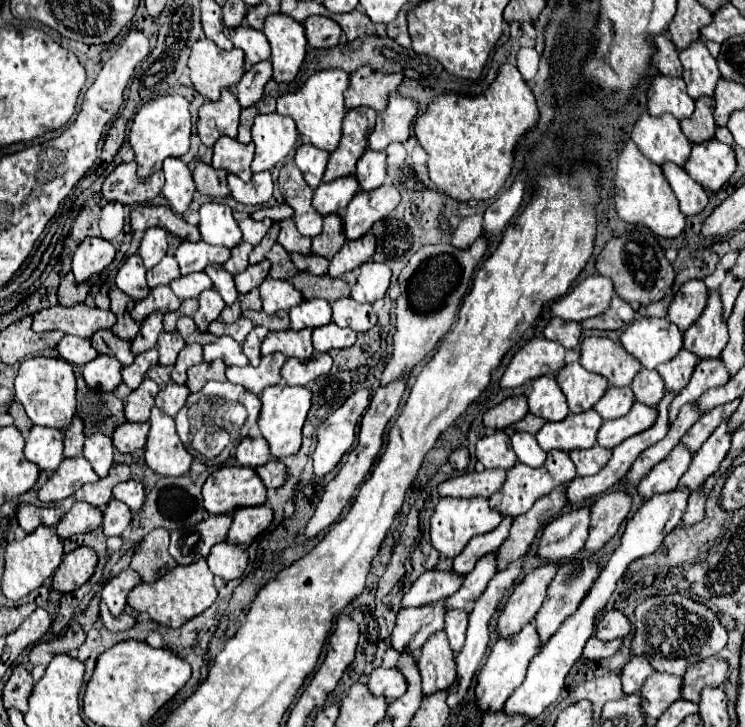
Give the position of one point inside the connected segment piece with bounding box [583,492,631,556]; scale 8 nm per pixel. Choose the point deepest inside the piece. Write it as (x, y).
(609, 511)

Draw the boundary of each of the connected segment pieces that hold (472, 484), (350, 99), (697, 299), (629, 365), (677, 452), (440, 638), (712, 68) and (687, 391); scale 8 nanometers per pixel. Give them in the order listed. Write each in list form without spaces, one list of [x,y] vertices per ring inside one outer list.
[[[483,470],[483,472],[467,472],[463,476],[455,476],[439,484],[439,494],[443,498],[473,498],[499,492],[505,482],[505,470]]]
[[[363,66],[351,74],[351,84],[345,92],[345,106],[347,110],[367,106],[377,112],[387,108],[389,96],[397,92],[399,84],[403,82],[403,74],[381,74],[373,72],[371,68]]]
[[[689,280],[681,286],[679,294],[673,298],[669,306],[669,320],[677,324],[683,332],[693,326],[707,306],[709,292],[703,280]]]
[[[589,336],[581,342],[583,368],[601,374],[611,386],[629,386],[639,374],[641,364],[619,342],[609,338]]]
[[[677,444],[673,452],[659,462],[637,486],[637,492],[643,500],[649,500],[655,494],[665,494],[677,488],[677,482],[687,472],[691,462],[691,454],[683,448],[683,444]]]
[[[437,632],[423,644],[417,668],[423,678],[425,696],[447,690],[455,682],[455,654],[447,648],[447,636],[443,636],[443,632]]]
[[[699,40],[691,44],[691,48],[683,50],[679,54],[681,64],[685,68],[683,80],[687,84],[687,92],[693,100],[701,96],[713,96],[715,86],[721,78],[721,72],[717,68],[717,60],[709,54],[707,46]]]
[[[701,360],[691,376],[691,382],[687,384],[687,388],[683,388],[683,392],[679,392],[679,396],[675,396],[675,400],[669,406],[669,424],[673,424],[673,420],[677,418],[681,406],[685,404],[693,404],[695,400],[699,400],[699,396],[711,388],[721,388],[729,382],[727,376],[727,368],[723,368],[723,360]]]

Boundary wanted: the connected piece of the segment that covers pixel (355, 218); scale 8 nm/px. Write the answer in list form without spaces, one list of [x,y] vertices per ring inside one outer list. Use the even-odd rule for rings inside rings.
[[[383,184],[375,192],[357,192],[349,202],[343,216],[343,228],[347,240],[359,240],[369,232],[369,228],[393,212],[401,196],[395,186]]]

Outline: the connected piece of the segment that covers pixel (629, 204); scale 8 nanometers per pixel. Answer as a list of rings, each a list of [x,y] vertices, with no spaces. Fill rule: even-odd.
[[[629,140],[625,150],[619,154],[615,188],[617,188],[615,206],[617,206],[617,214],[623,222],[635,224],[635,226],[645,226],[655,236],[661,236],[661,238],[677,238],[683,232],[685,216],[677,206],[671,186],[667,184],[661,168],[657,164],[651,164],[641,154],[641,150],[635,146],[633,140]]]

